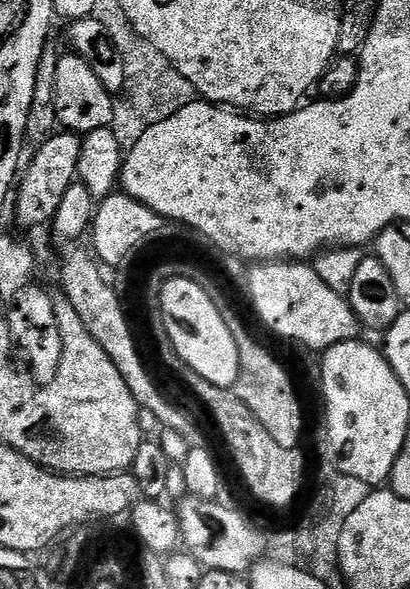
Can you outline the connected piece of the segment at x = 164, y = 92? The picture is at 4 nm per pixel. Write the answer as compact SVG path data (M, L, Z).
M121 18L118 21L117 28L116 24L110 27L109 39L123 58L123 96L129 101L126 104L118 103L114 107L111 127L119 146L128 150L135 146L135 142L139 142L139 138L143 138L143 134L147 134L147 130L151 130L151 126L163 122L163 118L171 118L171 114L183 110L183 106L194 103L195 93L191 82L187 82L187 78L175 70L173 63L163 58L155 46L151 46L151 42L144 40L129 25L128 20Z

